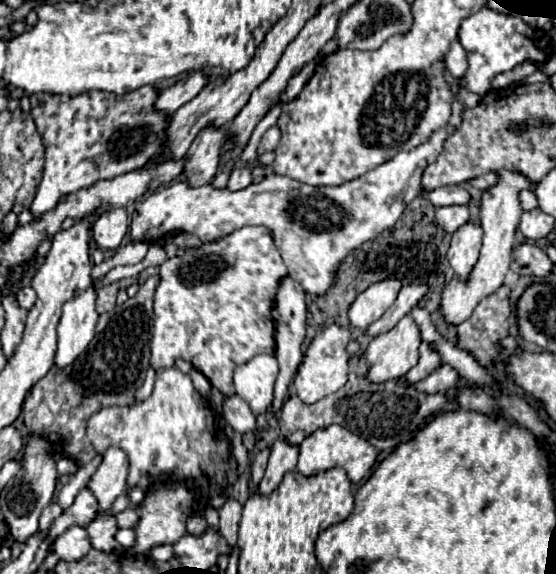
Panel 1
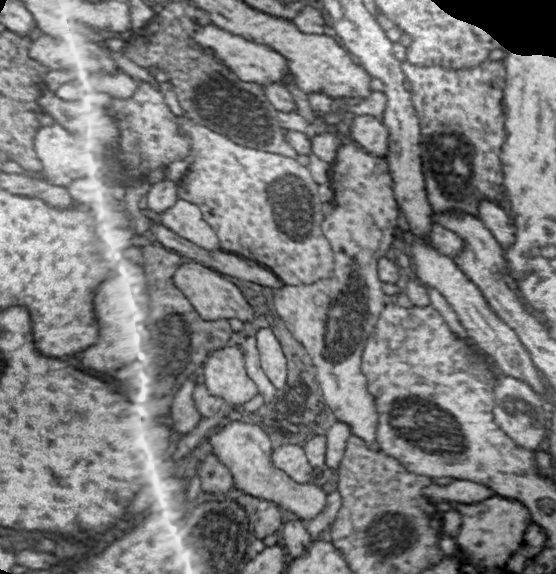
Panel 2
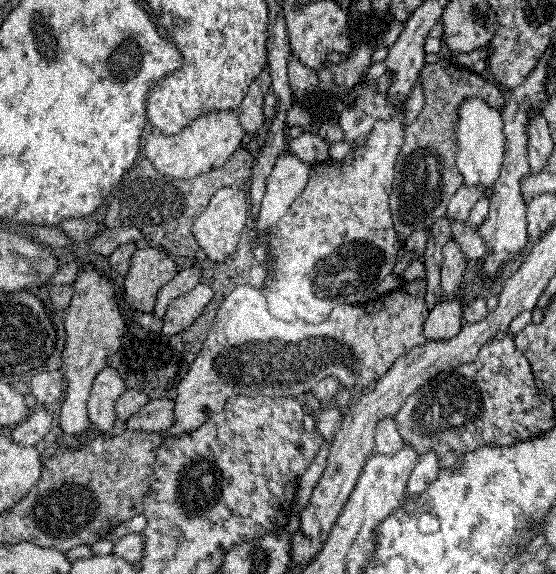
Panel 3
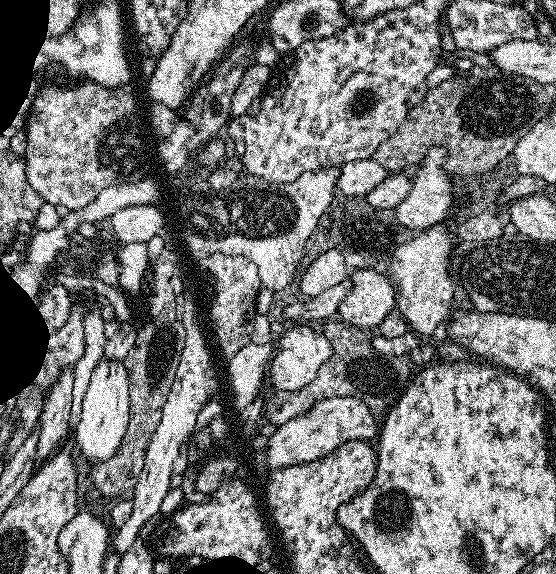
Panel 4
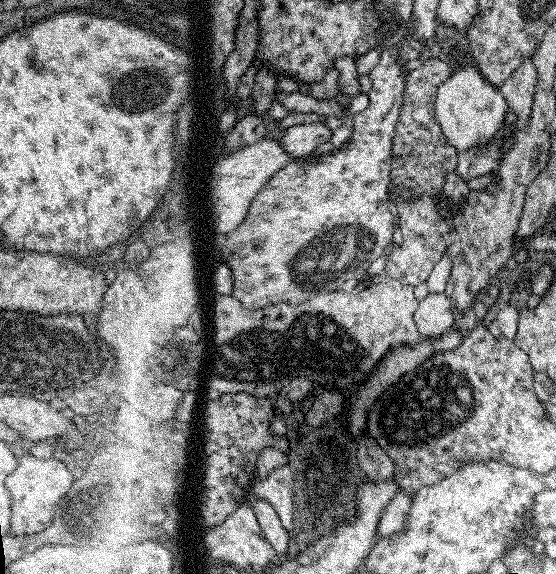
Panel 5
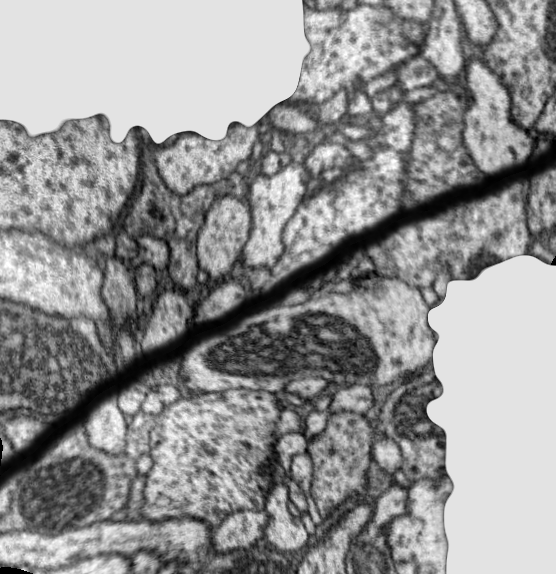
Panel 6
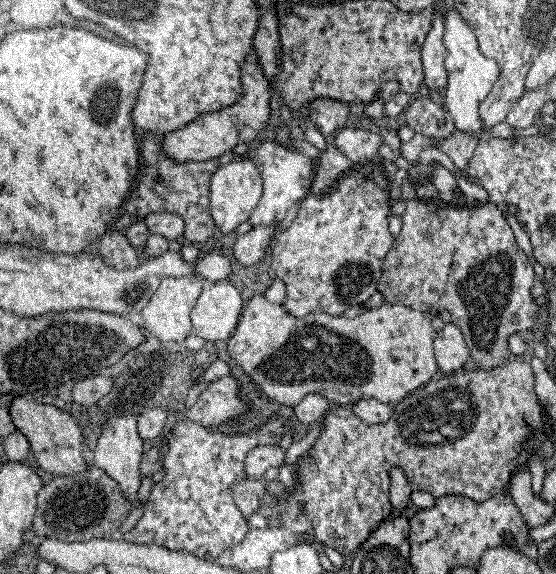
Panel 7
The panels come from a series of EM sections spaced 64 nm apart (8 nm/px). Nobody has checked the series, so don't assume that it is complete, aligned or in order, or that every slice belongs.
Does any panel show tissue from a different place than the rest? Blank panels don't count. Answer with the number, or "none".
none

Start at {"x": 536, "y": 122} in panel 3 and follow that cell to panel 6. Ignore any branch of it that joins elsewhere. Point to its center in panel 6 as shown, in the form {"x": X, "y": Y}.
{"x": 552, "y": 121}

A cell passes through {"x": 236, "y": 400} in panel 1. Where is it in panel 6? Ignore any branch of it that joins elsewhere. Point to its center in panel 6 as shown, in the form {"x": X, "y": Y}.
{"x": 325, "y": 156}

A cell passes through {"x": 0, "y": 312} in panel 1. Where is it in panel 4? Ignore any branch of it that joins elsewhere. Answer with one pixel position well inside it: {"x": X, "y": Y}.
{"x": 65, "y": 346}

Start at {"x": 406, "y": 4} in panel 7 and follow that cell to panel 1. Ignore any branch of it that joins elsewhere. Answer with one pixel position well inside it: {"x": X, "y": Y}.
{"x": 71, "y": 545}

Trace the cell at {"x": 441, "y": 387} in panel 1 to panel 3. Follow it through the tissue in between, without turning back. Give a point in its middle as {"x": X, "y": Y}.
{"x": 108, "y": 241}

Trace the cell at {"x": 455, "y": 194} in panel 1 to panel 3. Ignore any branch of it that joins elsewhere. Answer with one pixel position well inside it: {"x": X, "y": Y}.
{"x": 156, "y": 416}

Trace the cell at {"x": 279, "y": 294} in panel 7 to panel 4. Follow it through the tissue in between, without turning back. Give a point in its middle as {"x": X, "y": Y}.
{"x": 263, "y": 300}

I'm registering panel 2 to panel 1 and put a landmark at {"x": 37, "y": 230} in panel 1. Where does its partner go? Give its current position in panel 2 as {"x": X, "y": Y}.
{"x": 381, "y": 58}

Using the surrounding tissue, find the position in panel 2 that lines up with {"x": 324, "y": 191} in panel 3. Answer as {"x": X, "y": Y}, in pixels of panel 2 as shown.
{"x": 207, "y": 192}

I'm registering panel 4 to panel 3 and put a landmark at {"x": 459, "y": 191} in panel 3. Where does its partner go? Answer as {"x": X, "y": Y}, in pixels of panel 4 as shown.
{"x": 130, "y": 347}

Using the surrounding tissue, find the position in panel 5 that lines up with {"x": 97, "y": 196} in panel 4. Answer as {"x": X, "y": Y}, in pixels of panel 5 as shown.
{"x": 464, "y": 342}

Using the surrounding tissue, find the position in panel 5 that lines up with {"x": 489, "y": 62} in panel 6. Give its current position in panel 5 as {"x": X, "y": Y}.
{"x": 463, "y": 31}

